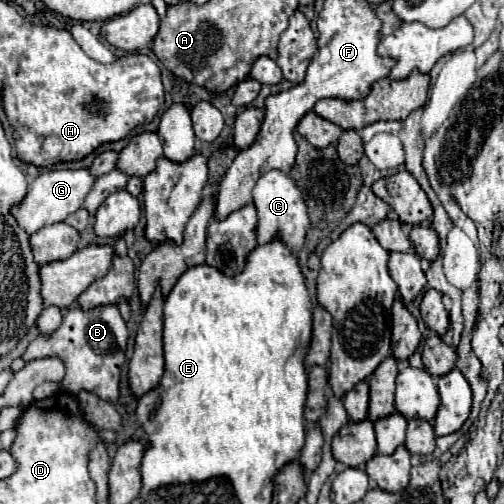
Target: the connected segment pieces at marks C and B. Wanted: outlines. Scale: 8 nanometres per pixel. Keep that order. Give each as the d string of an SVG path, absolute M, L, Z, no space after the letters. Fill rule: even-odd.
M270 170L256 182L252 196L254 196L254 206L258 210L258 226L256 226L258 244L270 244L274 236L282 236L290 252L298 254L300 248L304 246L304 236L308 228L308 212L294 180L280 170Z
M116 304L96 306L92 310L82 308L70 308L60 324L60 328L50 336L38 336L30 342L22 358L26 362L38 360L38 358L50 358L58 356L66 366L66 376L60 382L60 392L66 394L78 394L80 390L94 392L102 400L116 402L118 398L118 382L120 382L120 366L124 364L126 356L126 340L128 330L126 322L120 316L120 310Z

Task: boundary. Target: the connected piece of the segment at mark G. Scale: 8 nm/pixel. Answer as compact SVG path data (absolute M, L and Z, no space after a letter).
M48 170L42 172L30 186L26 196L22 198L22 204L16 204L10 208L14 212L14 218L18 220L18 226L26 234L38 232L38 228L62 222L68 214L76 212L82 206L84 196L92 188L94 178L90 176L88 170Z

